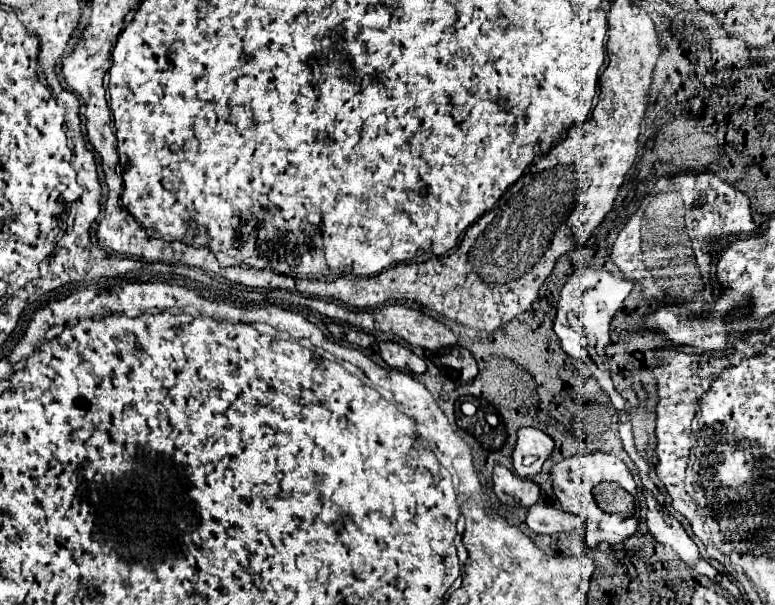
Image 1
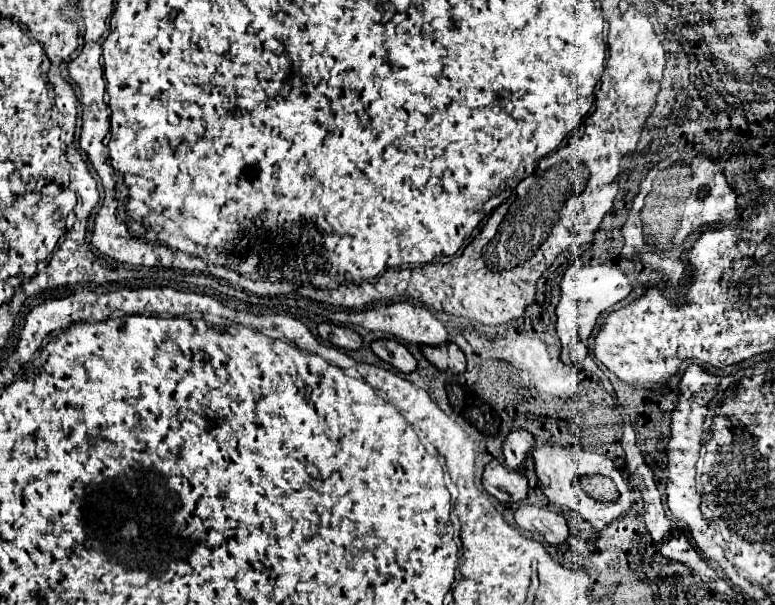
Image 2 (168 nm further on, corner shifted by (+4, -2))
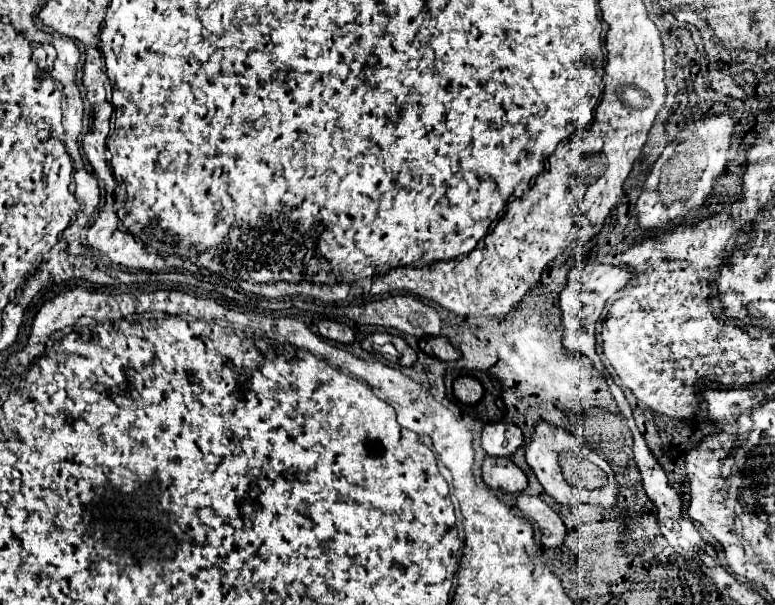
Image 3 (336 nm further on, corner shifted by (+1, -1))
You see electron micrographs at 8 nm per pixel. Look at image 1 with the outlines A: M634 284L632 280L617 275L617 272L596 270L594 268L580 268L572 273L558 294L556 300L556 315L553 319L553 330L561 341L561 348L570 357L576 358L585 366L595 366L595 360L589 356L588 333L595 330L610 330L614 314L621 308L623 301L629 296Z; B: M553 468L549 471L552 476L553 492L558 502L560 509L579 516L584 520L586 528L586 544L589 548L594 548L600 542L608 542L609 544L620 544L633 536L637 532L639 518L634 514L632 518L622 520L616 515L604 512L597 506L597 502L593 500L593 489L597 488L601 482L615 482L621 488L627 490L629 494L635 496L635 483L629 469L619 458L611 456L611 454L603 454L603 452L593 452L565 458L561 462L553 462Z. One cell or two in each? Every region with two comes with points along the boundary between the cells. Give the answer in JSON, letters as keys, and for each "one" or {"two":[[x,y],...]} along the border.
{"A":"one","B":"one"}

